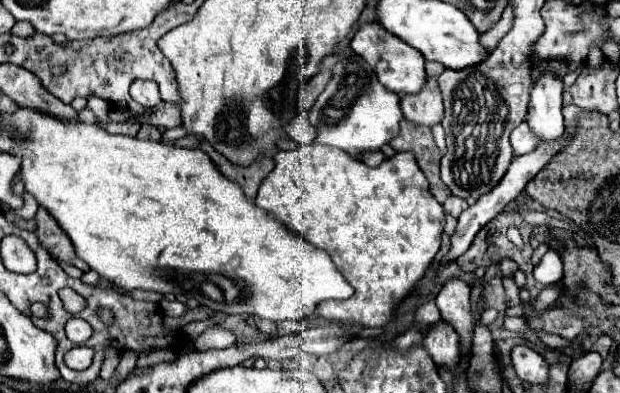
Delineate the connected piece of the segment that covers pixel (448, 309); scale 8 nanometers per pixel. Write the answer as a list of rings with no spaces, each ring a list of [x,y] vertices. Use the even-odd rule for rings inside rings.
[[[452,276],[444,282],[436,296],[436,306],[444,320],[448,320],[460,334],[460,344],[466,354],[470,354],[472,344],[472,314],[470,314],[470,288],[468,284]]]

